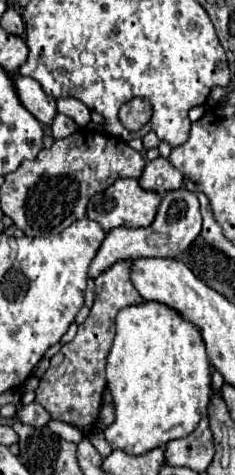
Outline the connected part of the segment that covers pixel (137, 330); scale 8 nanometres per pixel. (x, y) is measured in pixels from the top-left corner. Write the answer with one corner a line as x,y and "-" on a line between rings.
154,301
120,309
116,317
114,343
106,363
106,379
108,391
112,393
116,419
104,429
104,437
112,449
120,449
128,455
144,455
156,447
164,447
172,439
190,435
206,415
212,397
210,363
198,329
174,309

